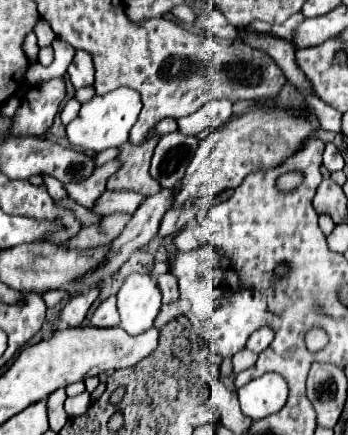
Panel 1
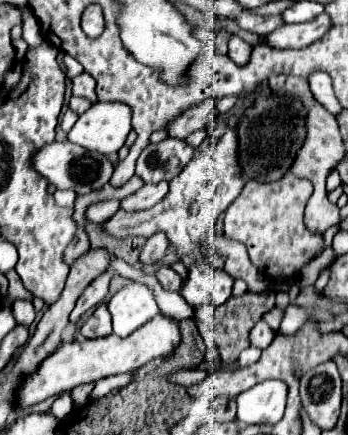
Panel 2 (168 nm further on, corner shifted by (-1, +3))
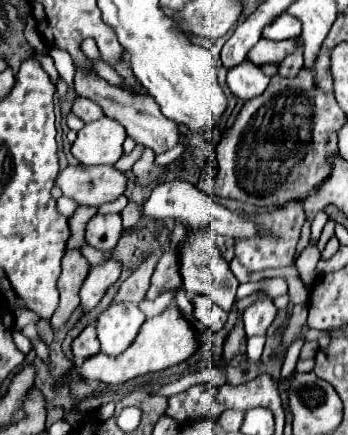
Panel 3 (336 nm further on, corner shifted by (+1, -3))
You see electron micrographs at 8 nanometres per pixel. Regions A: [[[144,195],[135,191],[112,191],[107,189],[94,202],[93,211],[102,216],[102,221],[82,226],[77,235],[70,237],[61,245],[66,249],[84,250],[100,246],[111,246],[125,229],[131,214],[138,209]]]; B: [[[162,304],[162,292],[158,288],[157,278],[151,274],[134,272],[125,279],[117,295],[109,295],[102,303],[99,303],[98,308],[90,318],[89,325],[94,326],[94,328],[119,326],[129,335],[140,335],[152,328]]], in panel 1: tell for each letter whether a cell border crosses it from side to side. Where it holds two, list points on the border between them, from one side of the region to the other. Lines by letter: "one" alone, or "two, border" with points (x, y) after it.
A: two, border (130, 214), (122, 211), (102, 216)
B: two, border (117, 295), (116, 307), (119, 325)

